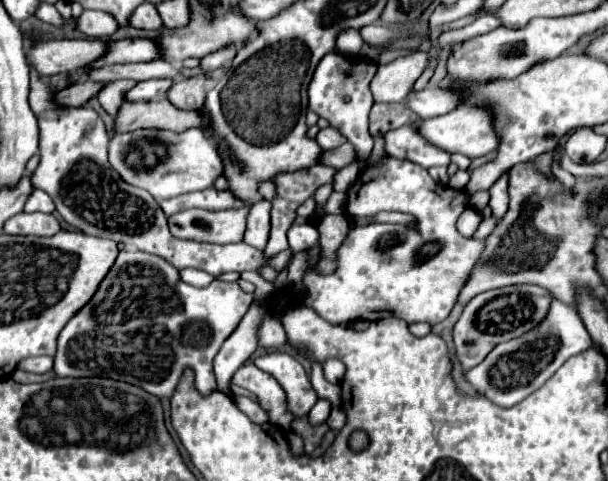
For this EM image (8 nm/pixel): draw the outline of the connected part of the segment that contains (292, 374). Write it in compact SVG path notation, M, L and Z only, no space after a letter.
M276 351L276 353L268 353L254 359L254 365L278 379L278 383L286 391L290 413L294 413L296 417L308 415L308 411L318 401L318 395L312 389L306 369L296 357Z

